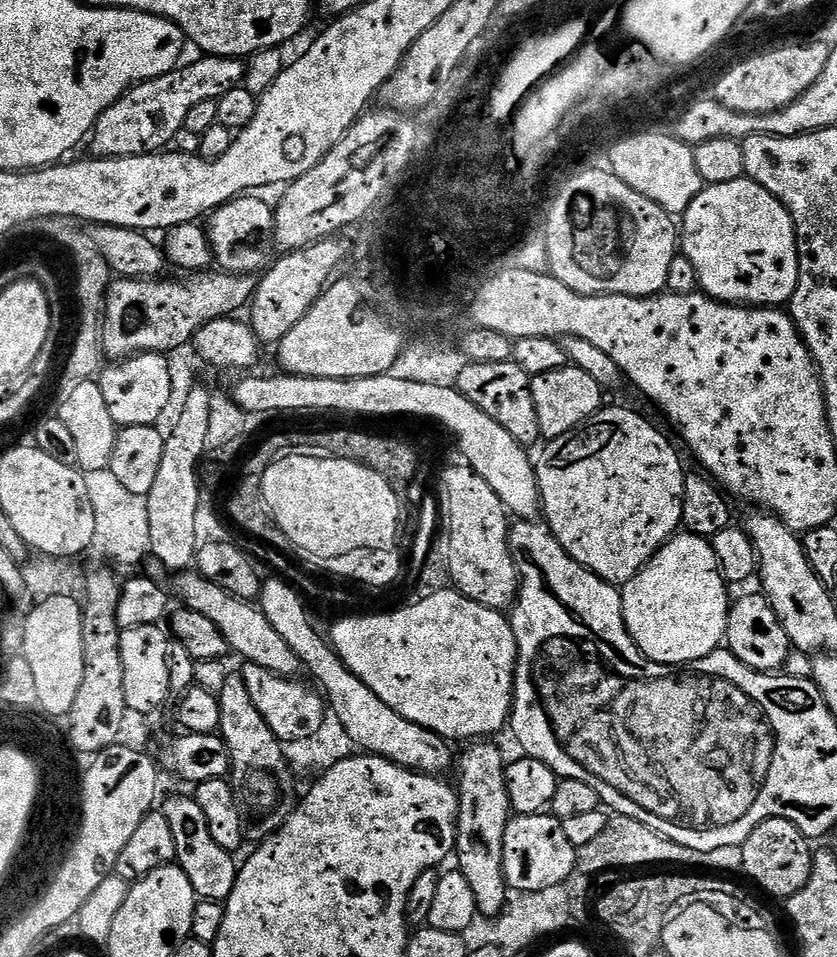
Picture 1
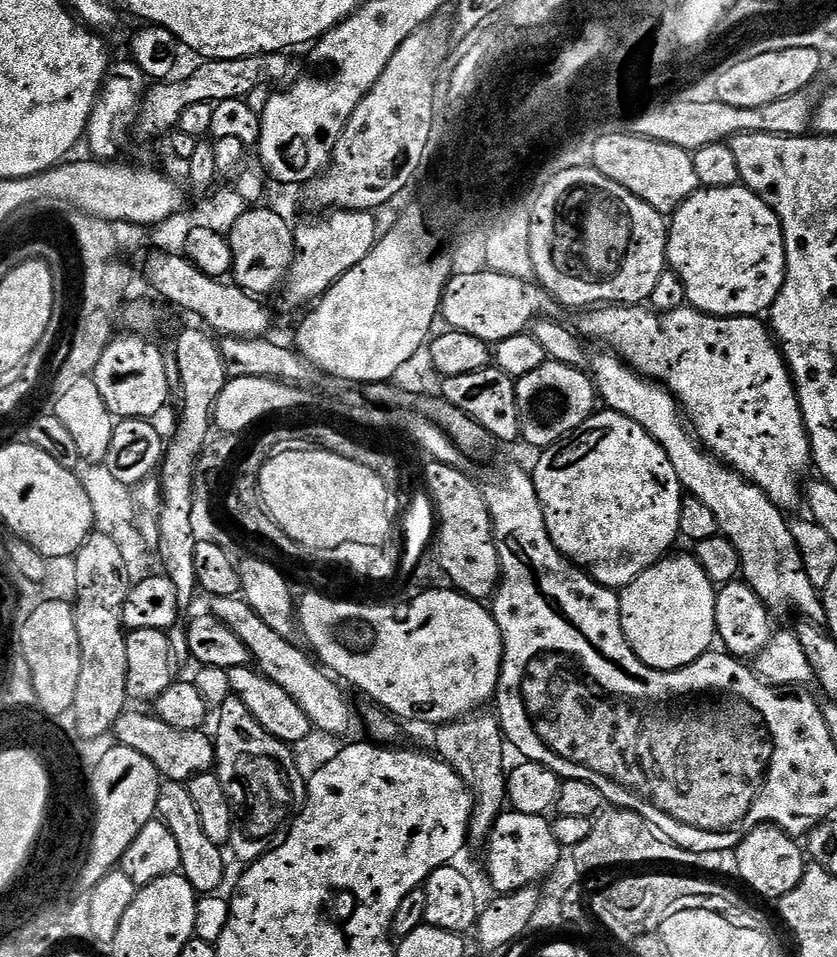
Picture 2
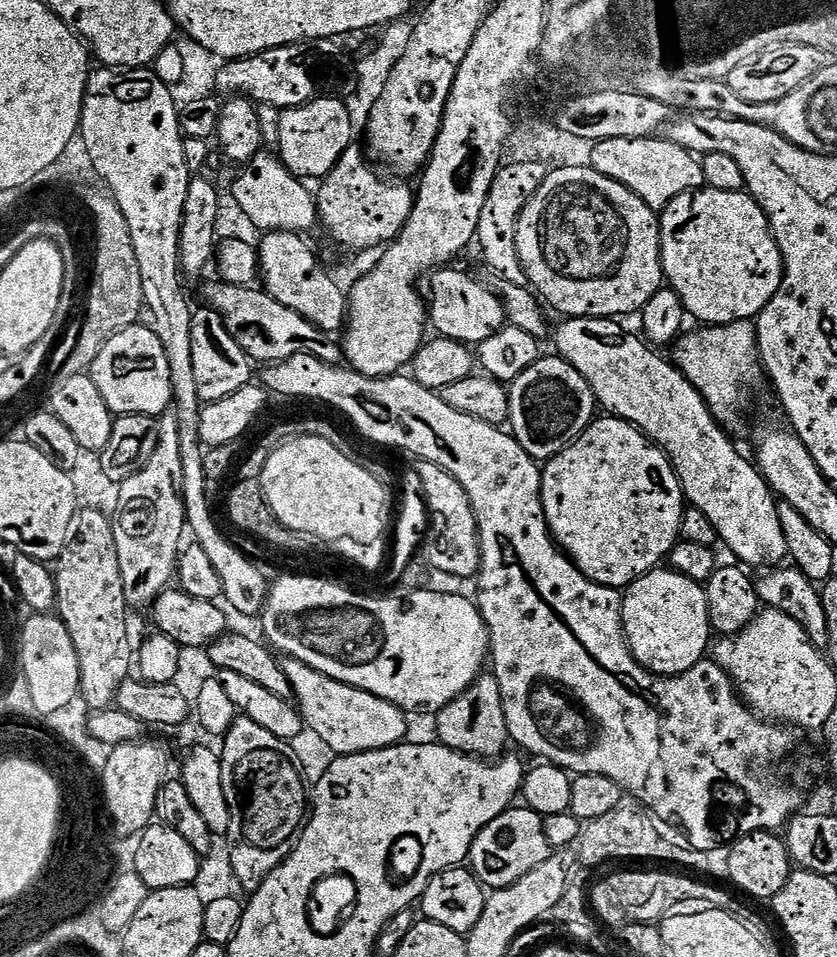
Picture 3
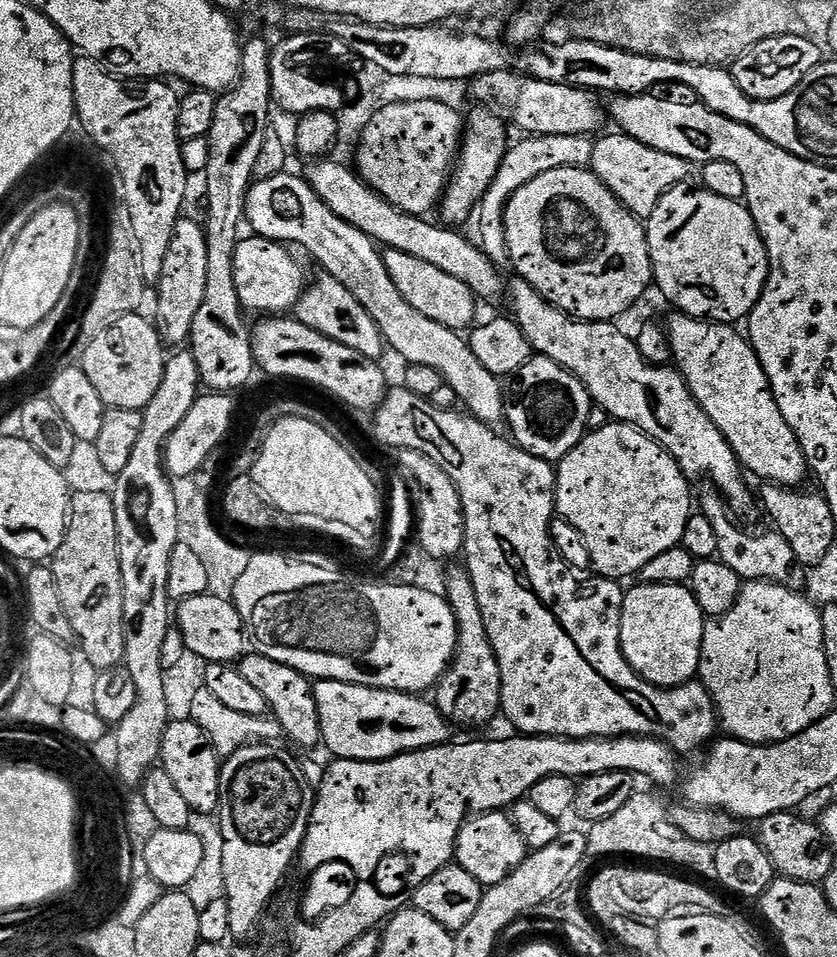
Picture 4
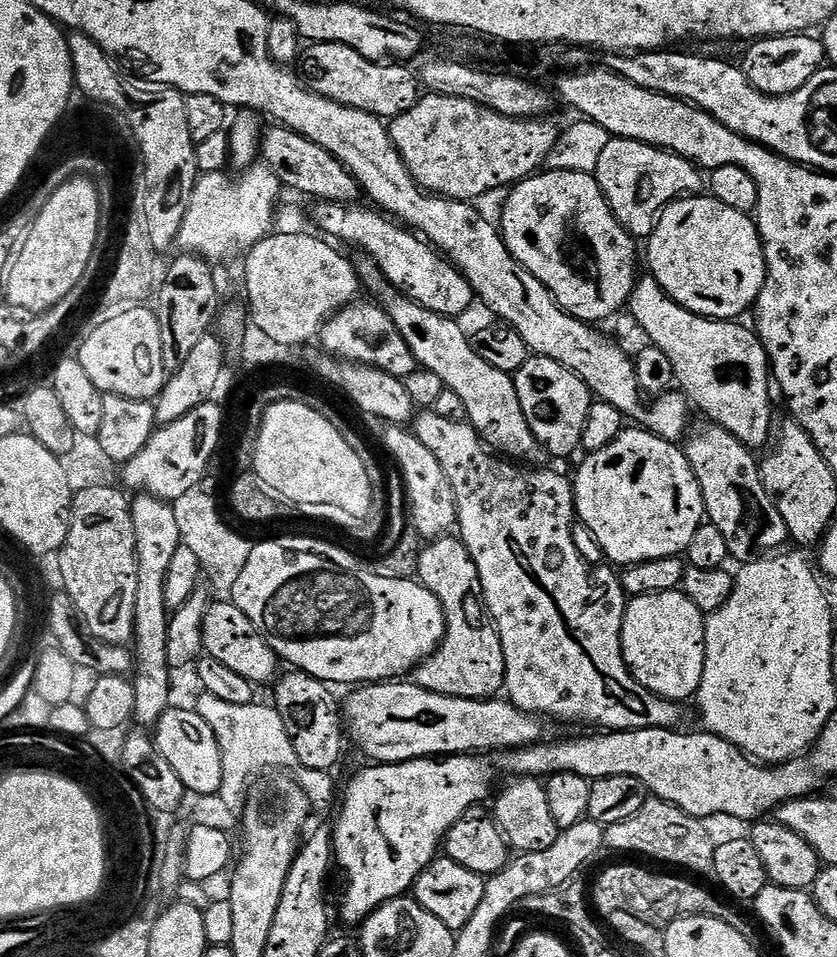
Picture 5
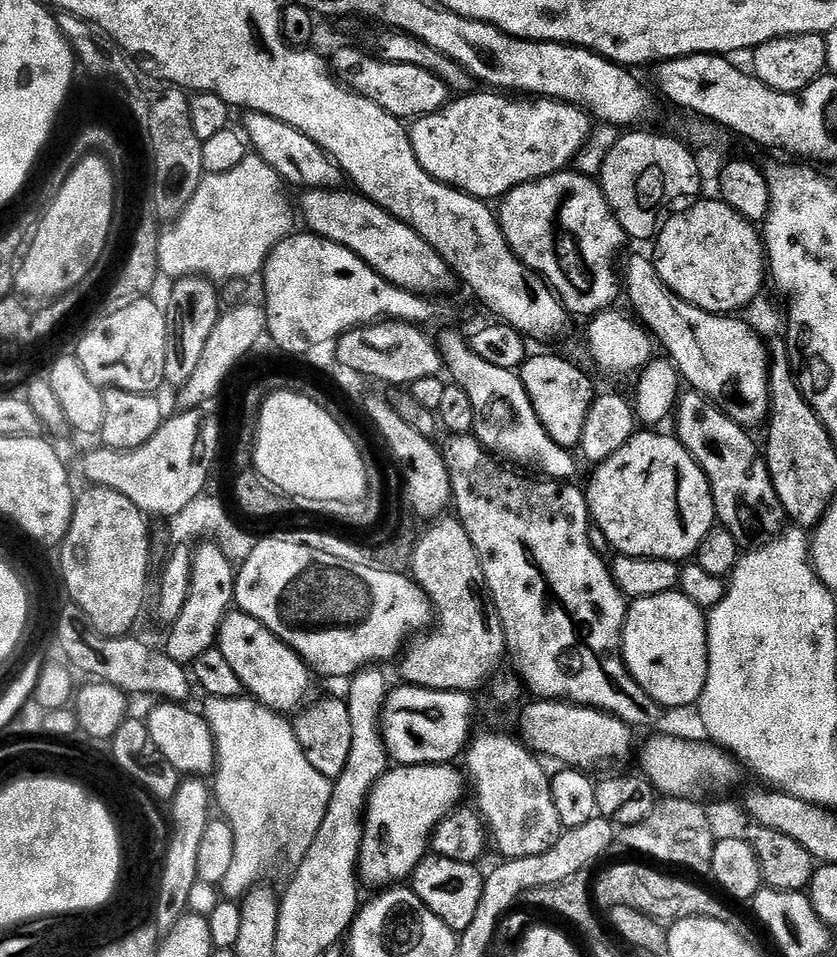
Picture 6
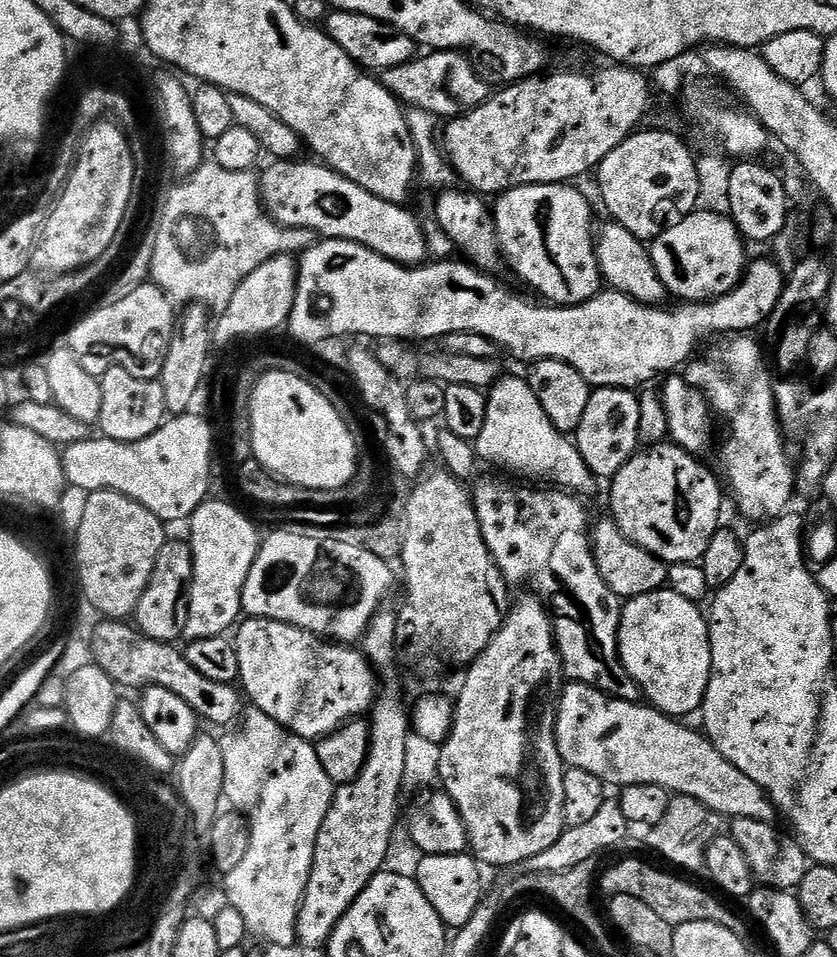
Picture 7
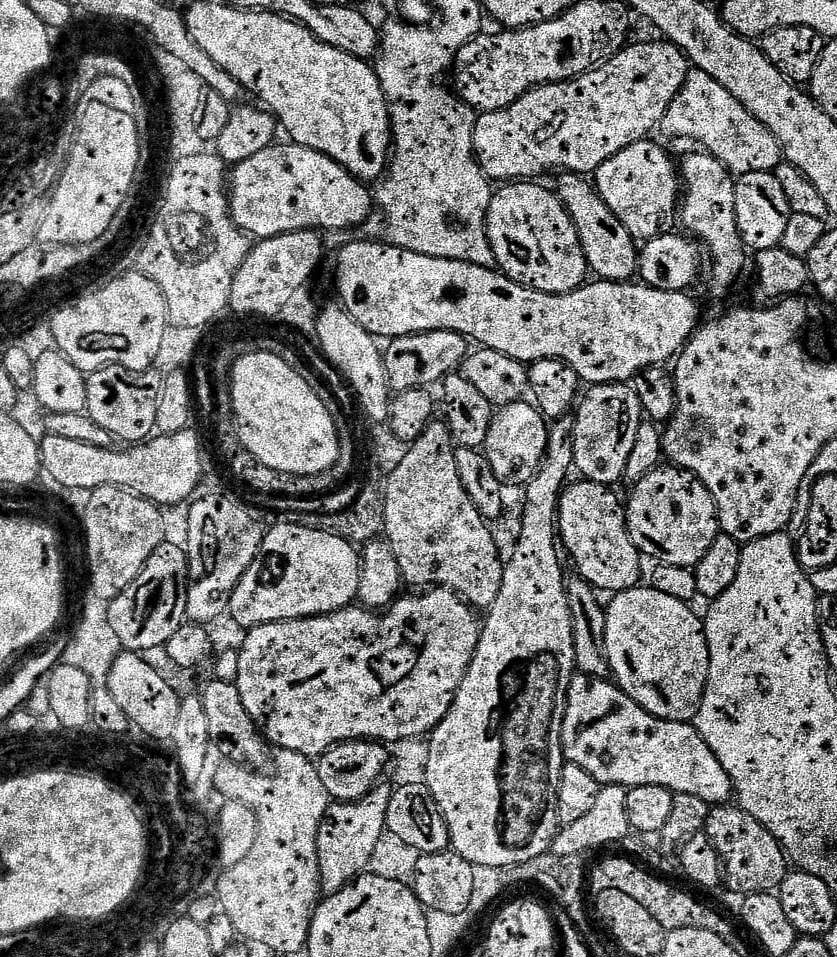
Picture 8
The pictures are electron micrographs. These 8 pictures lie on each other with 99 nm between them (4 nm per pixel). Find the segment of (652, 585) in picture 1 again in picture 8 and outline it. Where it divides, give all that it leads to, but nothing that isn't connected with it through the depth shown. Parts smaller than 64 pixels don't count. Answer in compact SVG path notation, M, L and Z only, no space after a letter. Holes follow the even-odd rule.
M651 586L631 588L625 592L615 593L612 601L606 604L606 635L604 636L604 652L608 655L608 670L611 679L620 685L620 688L630 698L635 696L704 696L708 671L710 670L710 650L704 633L704 621L698 615L691 612L689 605L678 598L670 598L670 594L662 594L658 589Z

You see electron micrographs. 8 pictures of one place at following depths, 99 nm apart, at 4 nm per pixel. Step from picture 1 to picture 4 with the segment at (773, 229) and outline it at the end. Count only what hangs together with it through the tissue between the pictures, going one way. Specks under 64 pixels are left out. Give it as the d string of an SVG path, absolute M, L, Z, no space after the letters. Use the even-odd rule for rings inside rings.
M681 186L671 188L663 198L658 202L658 206L654 210L654 214L647 217L646 231L648 234L648 249L650 250L650 258L652 259L652 275L654 277L655 287L660 287L660 292L676 307L677 313L692 316L701 322L715 322L717 324L735 325L735 320L743 321L754 310L754 306L760 301L760 296L768 283L768 274L770 265L768 262L768 251L764 245L764 239L761 238L760 232L756 228L756 223L752 217L752 211L748 209L747 203L731 200L730 198L718 198L718 194L707 190L699 190L700 192L687 192L687 187Z

